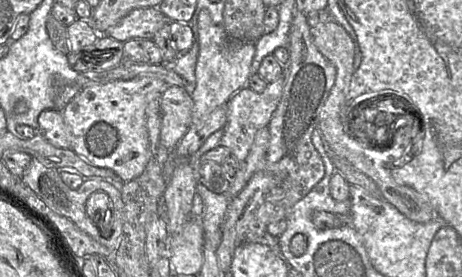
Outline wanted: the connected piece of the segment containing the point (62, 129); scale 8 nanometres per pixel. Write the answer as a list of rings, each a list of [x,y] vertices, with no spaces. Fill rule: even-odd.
[[[47,109],[38,117],[38,130],[52,145],[60,148],[71,148],[72,132],[66,123],[62,110]]]

